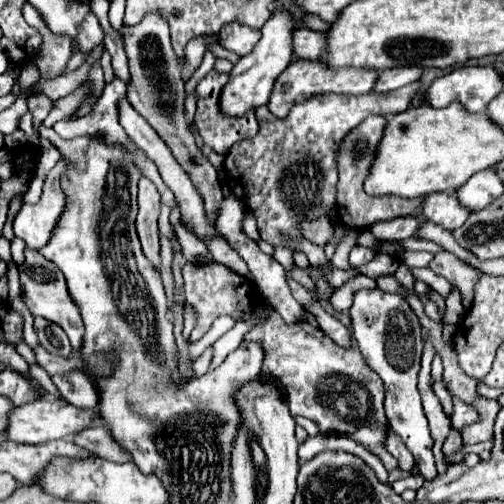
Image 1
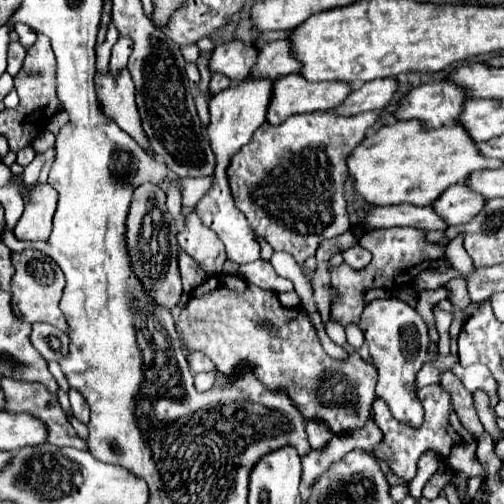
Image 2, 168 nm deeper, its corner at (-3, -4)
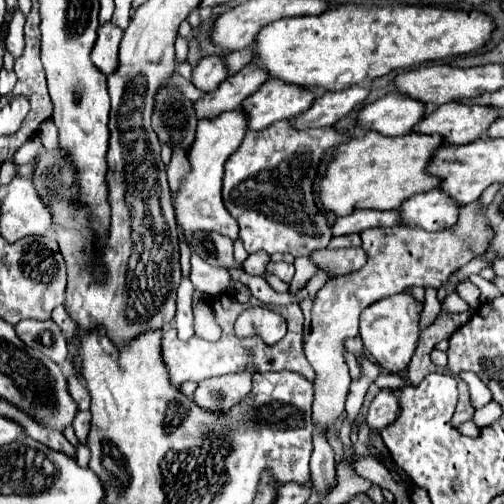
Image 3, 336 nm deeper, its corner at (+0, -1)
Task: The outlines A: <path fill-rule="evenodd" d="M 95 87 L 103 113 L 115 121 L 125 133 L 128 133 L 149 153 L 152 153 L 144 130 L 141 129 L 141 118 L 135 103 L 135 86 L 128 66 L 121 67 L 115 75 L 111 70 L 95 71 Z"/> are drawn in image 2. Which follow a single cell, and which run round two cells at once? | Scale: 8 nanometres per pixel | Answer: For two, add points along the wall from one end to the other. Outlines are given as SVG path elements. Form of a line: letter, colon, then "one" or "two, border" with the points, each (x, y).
A: one

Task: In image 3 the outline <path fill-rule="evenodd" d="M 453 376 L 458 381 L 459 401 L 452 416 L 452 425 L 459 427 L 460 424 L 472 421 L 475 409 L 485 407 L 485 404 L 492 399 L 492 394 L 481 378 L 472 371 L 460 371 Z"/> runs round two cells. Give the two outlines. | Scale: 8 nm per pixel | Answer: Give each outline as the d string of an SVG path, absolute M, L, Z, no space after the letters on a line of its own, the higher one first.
M460 371L457 372L457 375L466 382L470 393L471 405L474 406L474 409L485 407L485 404L492 399L492 394L490 394L487 385L481 381L481 378L478 378L477 374L472 371Z
M457 373L453 374L455 380L458 384L458 394L459 401L457 402L455 412L452 416L452 425L454 427L459 427L460 424L463 424L467 421L472 421L474 418L474 406L471 405L469 389L466 385L466 382L463 379L458 377Z

